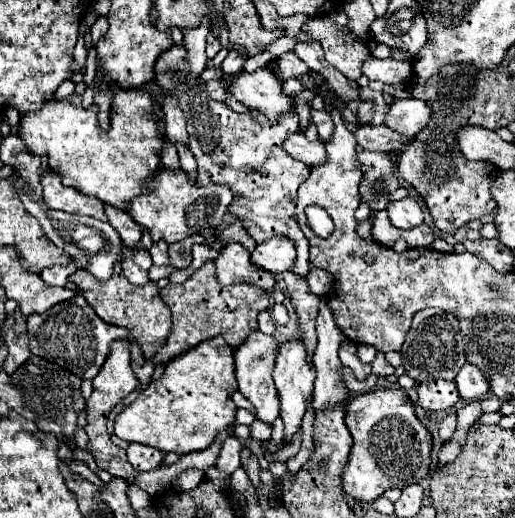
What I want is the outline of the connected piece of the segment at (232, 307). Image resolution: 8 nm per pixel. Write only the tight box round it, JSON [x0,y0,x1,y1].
[160,261,269,361]

